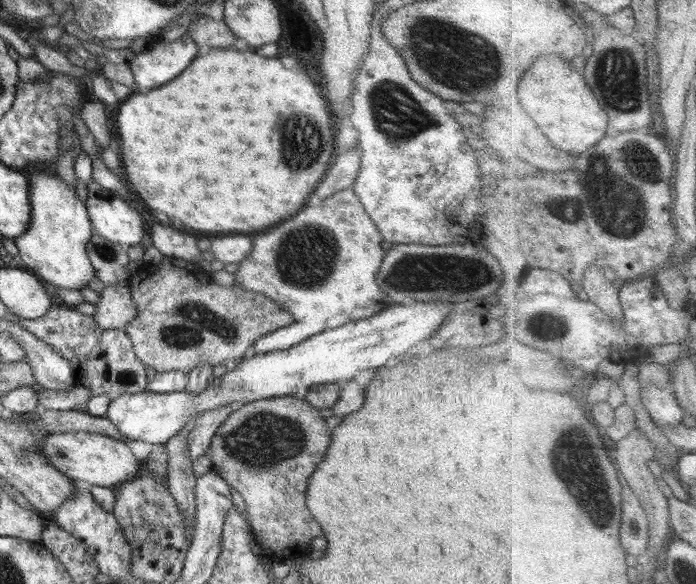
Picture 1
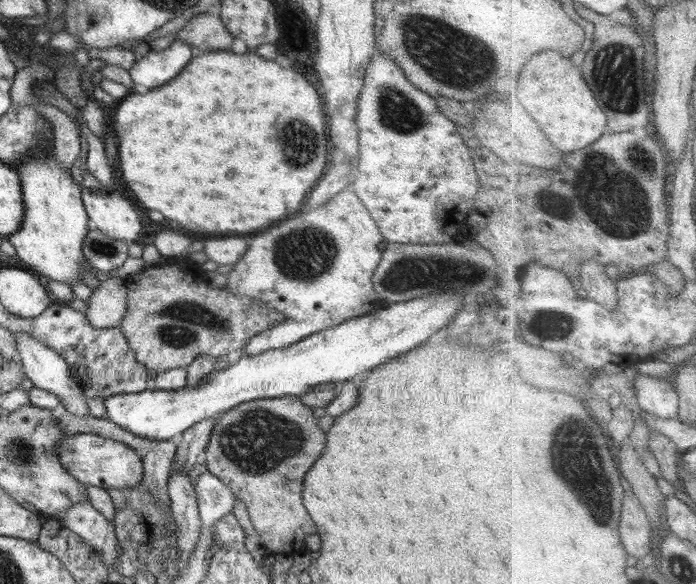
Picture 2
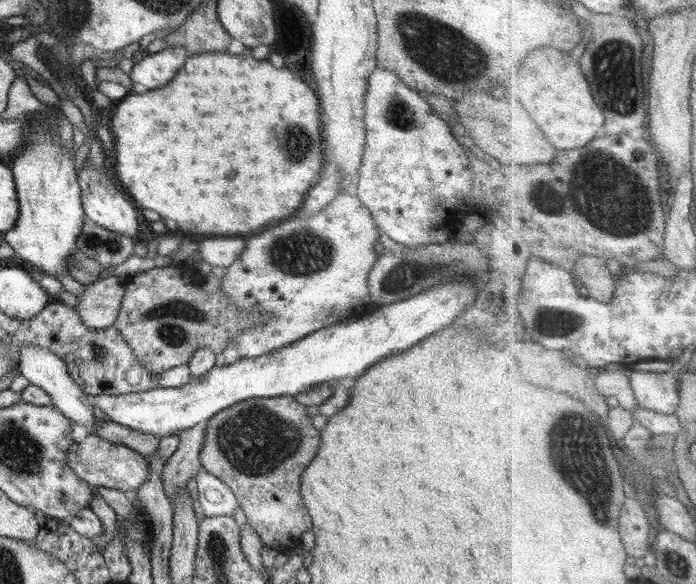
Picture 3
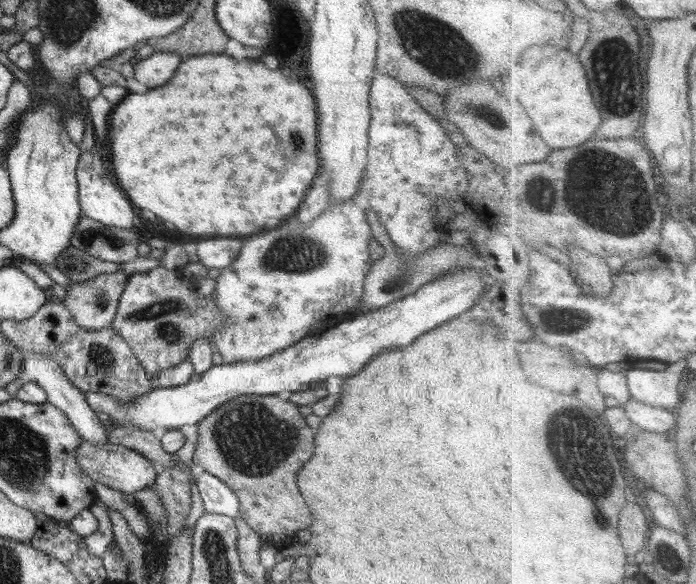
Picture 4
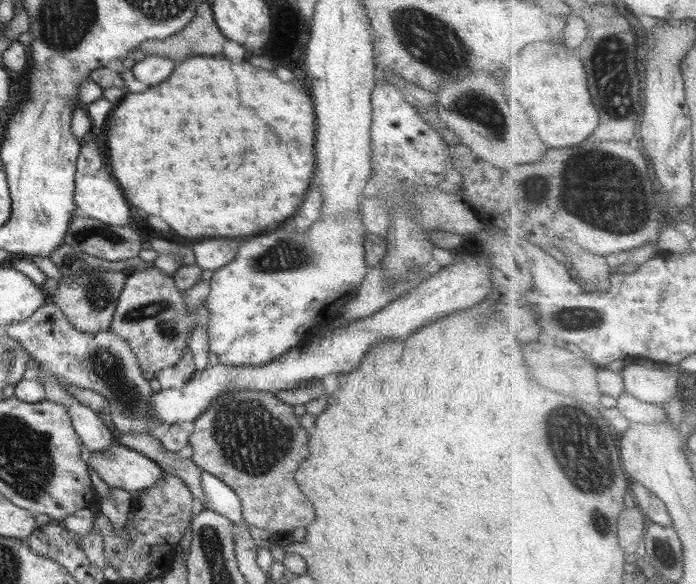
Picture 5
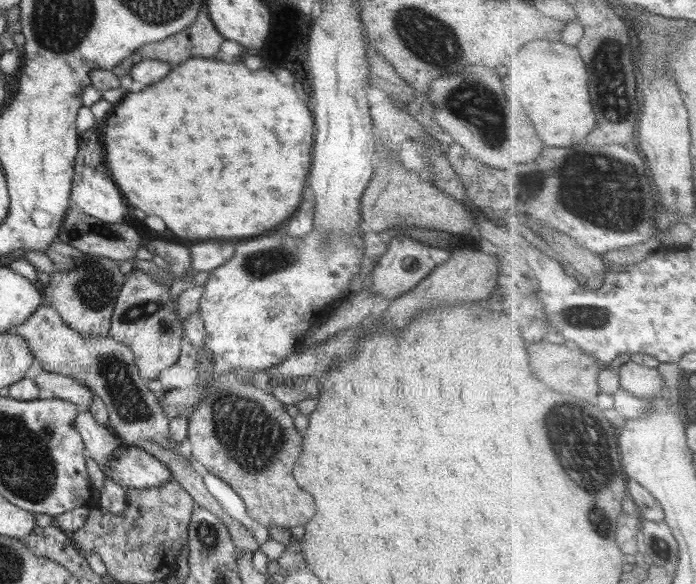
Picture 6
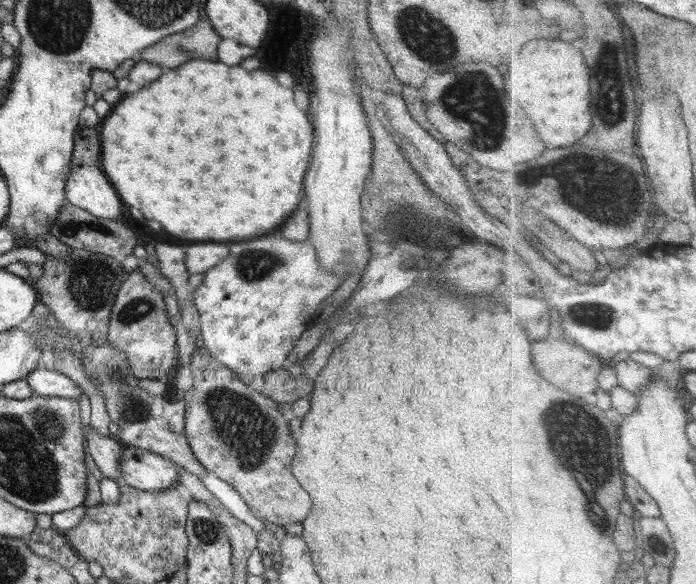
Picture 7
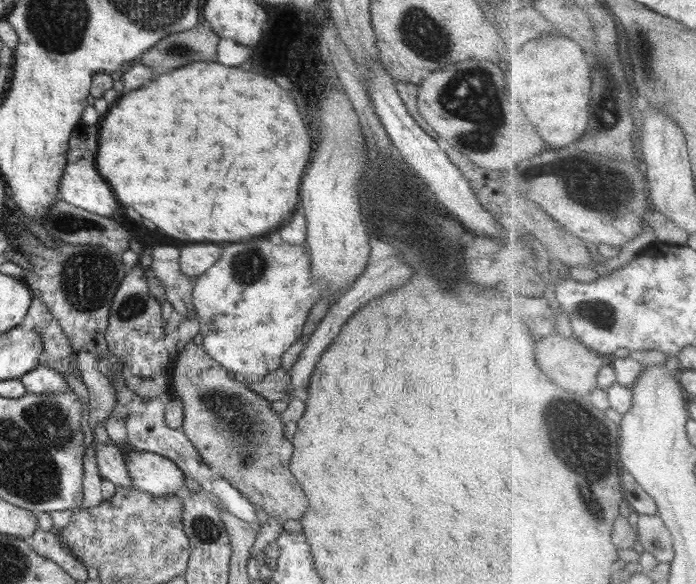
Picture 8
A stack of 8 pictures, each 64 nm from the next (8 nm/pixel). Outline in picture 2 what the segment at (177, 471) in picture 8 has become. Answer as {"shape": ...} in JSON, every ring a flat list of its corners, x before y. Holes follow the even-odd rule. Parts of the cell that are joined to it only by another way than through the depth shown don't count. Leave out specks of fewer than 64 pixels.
{"shape":[[74,434,66,436,56,449,60,466,70,472,72,477,84,484,98,486,98,488,128,489,136,486,143,479,143,458,126,446,123,442,116,442,108,438,101,438,94,434]]}

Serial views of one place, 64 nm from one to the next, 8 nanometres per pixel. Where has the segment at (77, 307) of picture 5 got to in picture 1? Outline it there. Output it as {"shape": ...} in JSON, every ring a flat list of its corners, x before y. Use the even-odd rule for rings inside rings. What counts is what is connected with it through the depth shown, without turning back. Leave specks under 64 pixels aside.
{"shape":[[114,283,113,285,106,285,100,292,99,297,100,300,93,304,96,309,93,314,93,319,96,321,96,324,100,328,104,329,122,329,124,328,130,321,135,319,137,315,136,307,134,306,132,295,130,294,129,286,122,283]]}

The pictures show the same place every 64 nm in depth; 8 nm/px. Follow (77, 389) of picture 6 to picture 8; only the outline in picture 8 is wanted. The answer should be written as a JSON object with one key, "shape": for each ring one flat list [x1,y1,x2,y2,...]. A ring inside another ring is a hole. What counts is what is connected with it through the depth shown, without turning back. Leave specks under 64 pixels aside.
{"shape":[[38,366,19,379,28,393,62,394,64,391,72,391,64,377,52,369,52,366,50,368]]}

